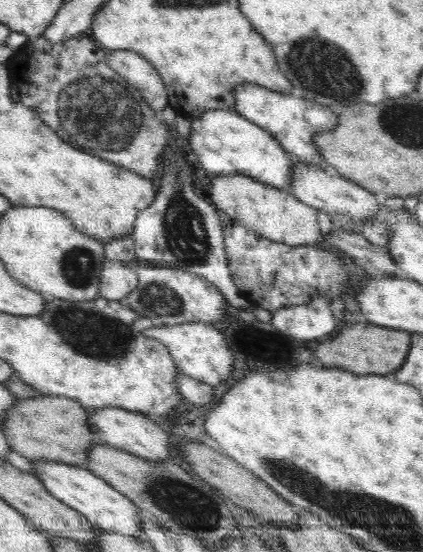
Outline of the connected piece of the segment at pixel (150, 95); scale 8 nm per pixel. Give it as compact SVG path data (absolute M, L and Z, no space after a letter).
M129 50L108 53L108 62L122 78L128 81L148 102L152 110L169 110L169 98L164 81L154 65L141 54Z

